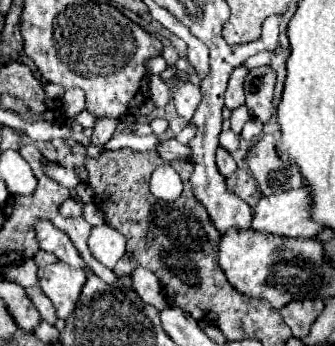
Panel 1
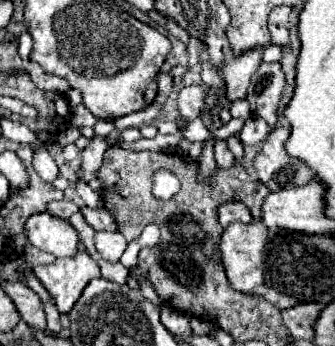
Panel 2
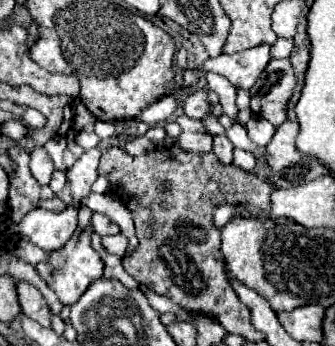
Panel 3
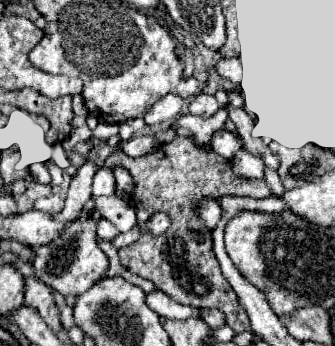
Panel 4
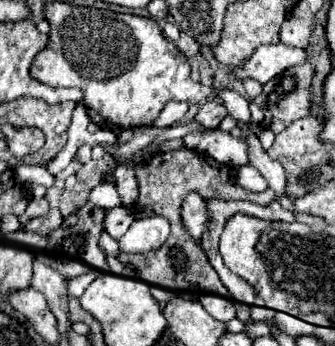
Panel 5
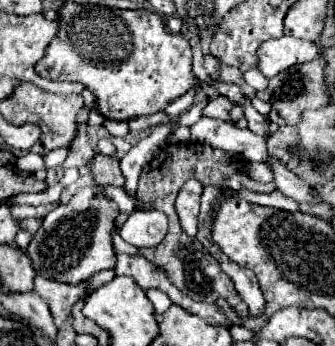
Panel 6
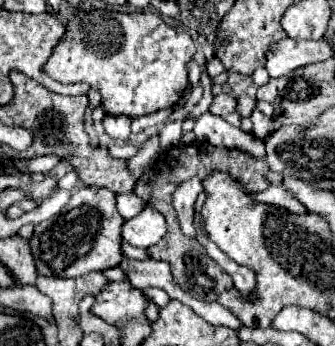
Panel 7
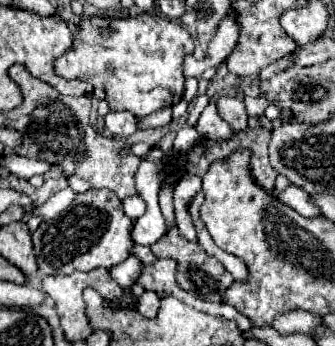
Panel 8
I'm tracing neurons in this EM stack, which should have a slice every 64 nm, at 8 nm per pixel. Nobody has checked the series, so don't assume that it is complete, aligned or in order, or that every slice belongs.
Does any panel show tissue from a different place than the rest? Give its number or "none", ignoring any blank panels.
none

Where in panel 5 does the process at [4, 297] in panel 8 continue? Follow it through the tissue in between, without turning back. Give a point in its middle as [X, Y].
[34, 306]

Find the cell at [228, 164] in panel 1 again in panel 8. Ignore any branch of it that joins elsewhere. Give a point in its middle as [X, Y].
[211, 125]

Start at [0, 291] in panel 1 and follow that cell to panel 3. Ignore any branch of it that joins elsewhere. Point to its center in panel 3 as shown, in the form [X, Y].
[36, 307]

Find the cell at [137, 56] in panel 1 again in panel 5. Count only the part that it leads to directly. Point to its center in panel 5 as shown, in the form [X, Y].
[128, 75]

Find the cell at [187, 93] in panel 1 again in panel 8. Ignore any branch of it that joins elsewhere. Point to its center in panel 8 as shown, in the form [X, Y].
[233, 111]

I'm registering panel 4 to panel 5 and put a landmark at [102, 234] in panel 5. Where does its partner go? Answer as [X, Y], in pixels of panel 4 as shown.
[104, 225]

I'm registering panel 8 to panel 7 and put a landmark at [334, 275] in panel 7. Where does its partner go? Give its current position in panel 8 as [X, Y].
[334, 275]

